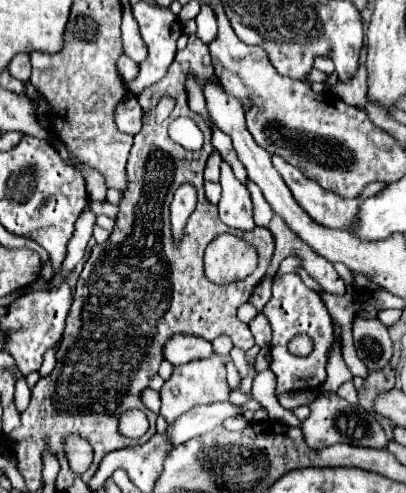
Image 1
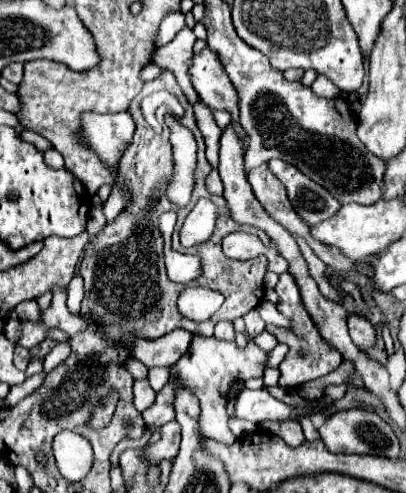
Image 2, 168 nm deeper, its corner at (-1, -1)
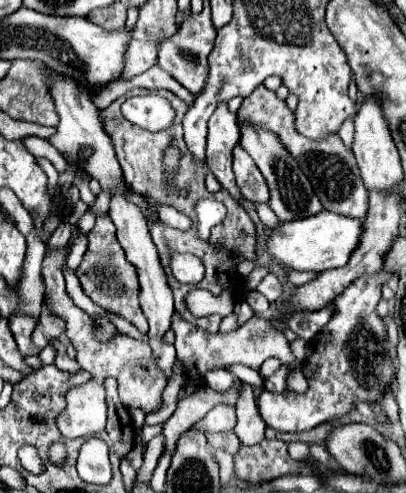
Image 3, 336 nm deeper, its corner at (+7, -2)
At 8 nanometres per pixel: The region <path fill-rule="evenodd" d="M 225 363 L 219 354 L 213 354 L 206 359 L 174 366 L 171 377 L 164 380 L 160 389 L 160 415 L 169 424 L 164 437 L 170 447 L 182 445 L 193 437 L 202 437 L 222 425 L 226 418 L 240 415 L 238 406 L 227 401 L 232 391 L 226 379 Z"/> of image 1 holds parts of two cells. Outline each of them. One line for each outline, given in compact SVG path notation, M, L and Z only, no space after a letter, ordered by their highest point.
M213 354L206 359L174 366L171 377L164 380L164 385L160 389L160 415L171 423L176 417L180 417L181 414L185 414L186 411L198 405L227 401L232 391L226 379L225 363L219 354Z
M228 401L198 405L168 423L164 437L170 447L175 448L193 437L202 437L213 431L222 425L226 418L238 415L240 415L238 406Z

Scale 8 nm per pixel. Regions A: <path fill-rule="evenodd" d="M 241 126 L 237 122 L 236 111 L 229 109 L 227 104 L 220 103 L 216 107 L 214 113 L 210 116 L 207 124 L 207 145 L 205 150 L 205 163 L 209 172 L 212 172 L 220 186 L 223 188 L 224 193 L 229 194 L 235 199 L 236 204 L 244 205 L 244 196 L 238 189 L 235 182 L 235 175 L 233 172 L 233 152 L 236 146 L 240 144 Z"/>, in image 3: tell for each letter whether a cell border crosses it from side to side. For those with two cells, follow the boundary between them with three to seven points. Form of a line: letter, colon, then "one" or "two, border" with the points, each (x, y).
A: one

